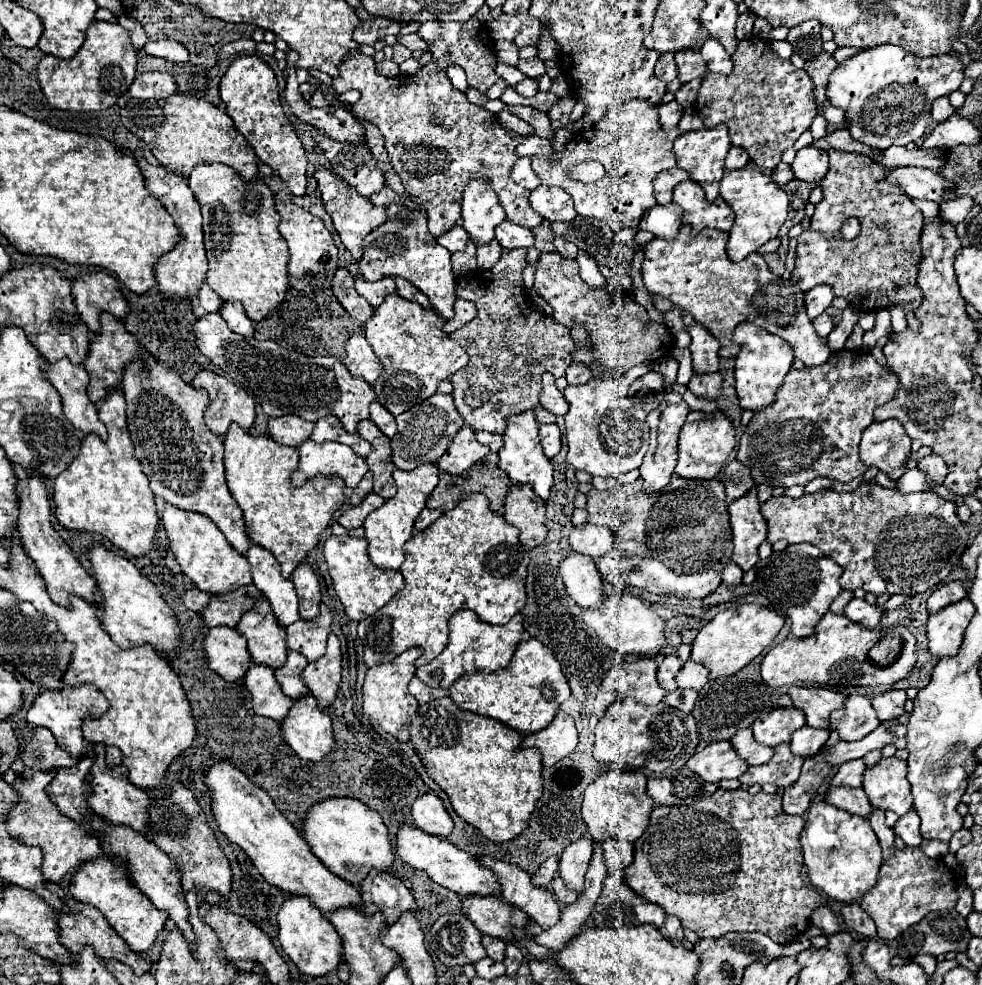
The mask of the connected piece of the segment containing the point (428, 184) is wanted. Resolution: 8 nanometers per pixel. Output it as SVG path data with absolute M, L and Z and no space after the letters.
M356 51L340 65L340 75L332 81L332 87L336 93L346 93L350 89L362 93L352 105L352 111L374 123L384 135L390 163L402 177L406 191L424 201L428 229L434 237L450 231L460 219L464 185L476 177L486 179L494 187L512 223L534 229L544 221L528 203L530 191L510 179L512 165L518 159L516 147L526 135L506 131L492 113L472 105L466 95L450 83L448 75L438 69L436 61L426 63L412 77L384 77L378 73L374 57Z

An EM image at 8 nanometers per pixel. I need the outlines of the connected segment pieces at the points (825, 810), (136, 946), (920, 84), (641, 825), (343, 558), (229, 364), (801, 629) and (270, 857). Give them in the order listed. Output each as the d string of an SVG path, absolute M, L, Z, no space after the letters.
M816 803L808 809L808 819L800 835L804 865L808 869L810 883L840 903L860 901L876 883L878 869L882 865L880 845L868 821L852 817L830 803Z
M98 857L94 861L80 865L80 869L76 871L76 875L72 879L70 893L76 901L94 905L108 919L108 923L114 927L114 931L136 953L144 953L152 947L152 943L156 941L158 933L164 927L164 921L168 919L166 913L156 909L152 905L152 901L148 901L148 897L144 897L144 893L140 893L132 885L132 881L128 881L128 877L124 877L124 869L120 869L120 865L116 865L116 861L108 861L108 857Z
M886 43L886 45L864 49L858 55L842 61L838 69L834 69L834 73L830 75L826 95L828 95L828 101L832 101L832 105L844 109L848 131L852 133L852 137L856 137L856 141L870 147L878 147L878 149L888 149L892 145L908 145L922 139L928 119L930 119L932 103L938 97L950 95L952 91L960 87L964 79L962 71L964 71L964 63L956 55L916 57L896 45Z
M608 771L588 785L582 801L582 819L594 841L622 839L636 841L648 827L652 799L646 793L646 775L642 771Z
M350 535L344 537L328 537L324 541L324 557L328 563L328 573L334 583L334 591L344 605L344 611L350 621L362 621L368 615L374 615L382 609L400 589L404 589L404 579L400 571L388 571L376 567L366 553L366 539L354 539Z
M220 315L198 319L194 335L200 353L258 399L268 417L298 415L306 421L318 421L326 415L336 415L348 433L356 433L358 423L370 417L368 405L376 399L374 389L364 379L352 377L336 357L306 357L274 341L246 341L234 333Z
M800 543L788 545L784 551L772 553L768 559L762 559L758 563L754 587L768 601L768 607L772 611L776 611L778 615L786 615L792 621L794 637L806 637L814 633L818 621L828 611L830 603L840 595L840 575L840 565L820 553L820 549Z
M224 759L214 761L214 765L204 773L204 783L212 793L212 811L220 831L248 853L260 875L270 885L276 885L286 893L310 897L322 913L346 905L362 905L360 891L330 873L330 869L312 855L310 847L302 843L300 833L296 833L292 823L274 805L272 797L268 797L260 785L254 785L246 773L236 769L234 763Z

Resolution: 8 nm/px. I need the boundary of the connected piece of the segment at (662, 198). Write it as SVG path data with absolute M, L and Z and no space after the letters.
M678 167L658 173L654 179L654 195L656 195L658 205L668 205L672 201L672 189L684 179L688 179L688 173L684 173Z

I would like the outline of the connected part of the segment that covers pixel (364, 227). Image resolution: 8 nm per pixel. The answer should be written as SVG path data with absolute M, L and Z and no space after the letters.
M322 167L322 169L318 169L318 171L314 173L314 177L316 177L316 181L318 181L318 189L320 189L320 193L322 193L324 207L326 207L326 211L328 211L328 215L332 217L334 227L336 227L336 231L338 231L338 235L340 235L344 247L352 253L354 261L360 261L360 257L364 255L364 245L362 245L364 237L366 237L368 233L372 233L376 227L380 227L380 225L384 225L384 223L388 221L386 209L372 205L370 199L362 197L348 181L344 181L344 179L338 177L336 173L332 173L330 169L324 169L324 167Z

